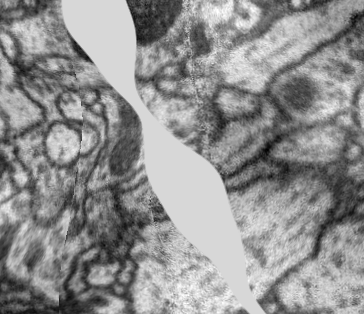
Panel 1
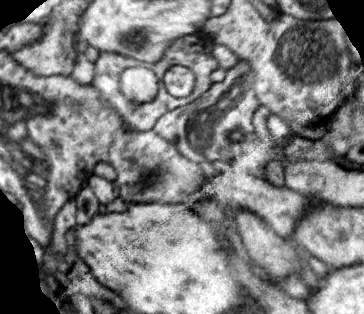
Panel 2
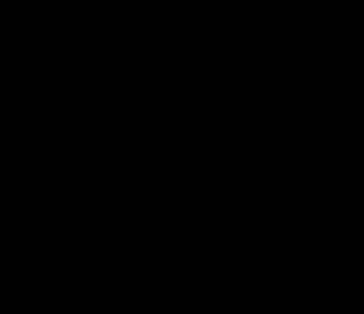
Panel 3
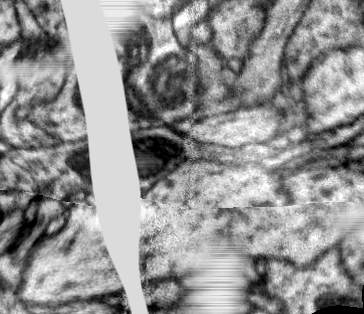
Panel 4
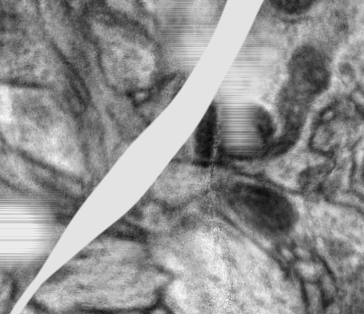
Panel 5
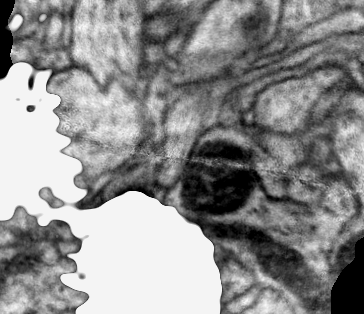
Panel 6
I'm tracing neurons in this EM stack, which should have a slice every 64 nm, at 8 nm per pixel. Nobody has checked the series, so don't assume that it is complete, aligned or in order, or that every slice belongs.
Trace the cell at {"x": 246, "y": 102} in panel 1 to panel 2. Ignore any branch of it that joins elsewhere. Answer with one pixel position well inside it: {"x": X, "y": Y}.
{"x": 274, "y": 173}

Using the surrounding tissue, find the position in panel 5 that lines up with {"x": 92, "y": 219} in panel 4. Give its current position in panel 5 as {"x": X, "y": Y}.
{"x": 255, "y": 273}

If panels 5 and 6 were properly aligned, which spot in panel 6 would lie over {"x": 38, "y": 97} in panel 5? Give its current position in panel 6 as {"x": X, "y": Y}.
{"x": 268, "y": 19}

